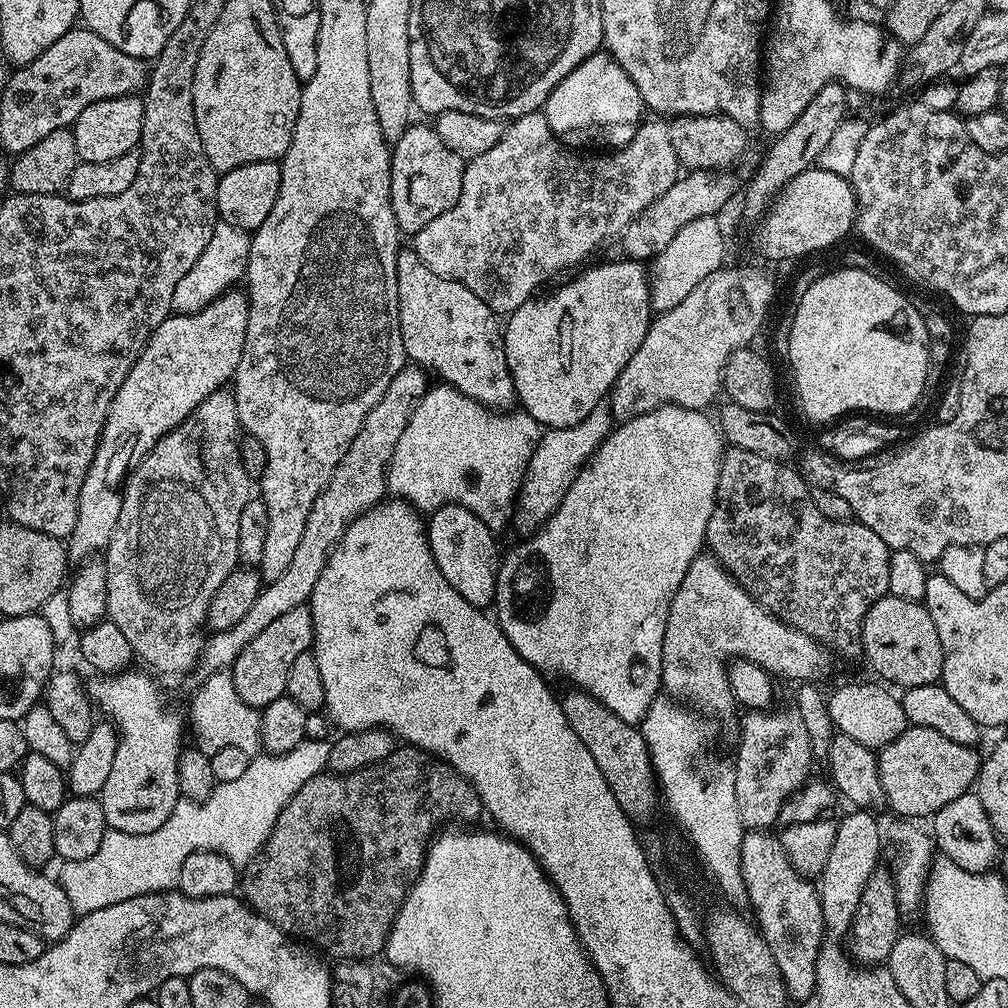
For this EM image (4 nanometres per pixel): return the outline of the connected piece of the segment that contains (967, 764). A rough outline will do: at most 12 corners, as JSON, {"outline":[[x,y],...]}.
{"outline":[[908,727],[876,757],[887,807],[935,817],[975,785],[975,747]]}

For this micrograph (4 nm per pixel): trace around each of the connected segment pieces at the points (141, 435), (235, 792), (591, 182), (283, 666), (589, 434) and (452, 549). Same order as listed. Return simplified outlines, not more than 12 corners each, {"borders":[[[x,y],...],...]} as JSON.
{"borders":[[[247,295],[152,331],[110,402],[66,540],[107,549],[128,473],[235,377]],[[330,721],[256,754],[150,834],[108,831],[58,879],[77,917],[167,892],[195,852],[237,866],[327,769]],[[543,111],[465,163],[418,258],[511,314],[681,175],[668,120],[579,156]],[[312,609],[289,610],[247,644],[230,671],[239,698],[263,710],[285,695],[311,649]],[[607,403],[550,428],[510,521],[521,537],[558,510],[614,421]],[[460,504],[427,517],[434,562],[475,608],[498,596],[497,533]]]}

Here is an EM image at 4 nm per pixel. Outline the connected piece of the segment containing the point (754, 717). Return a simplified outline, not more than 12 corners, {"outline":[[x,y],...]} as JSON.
{"outline":[[749,711],[734,798],[771,829],[813,775],[799,712]]}

